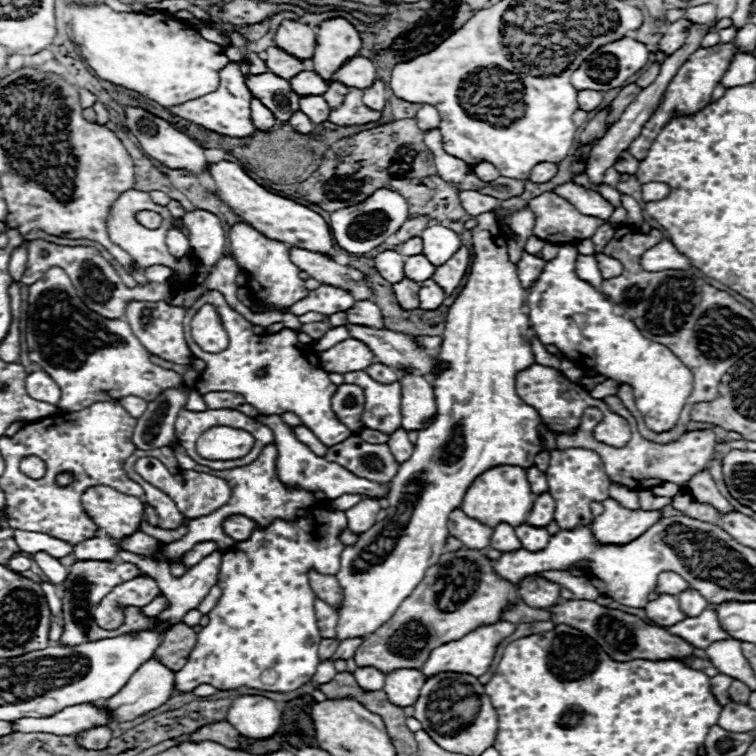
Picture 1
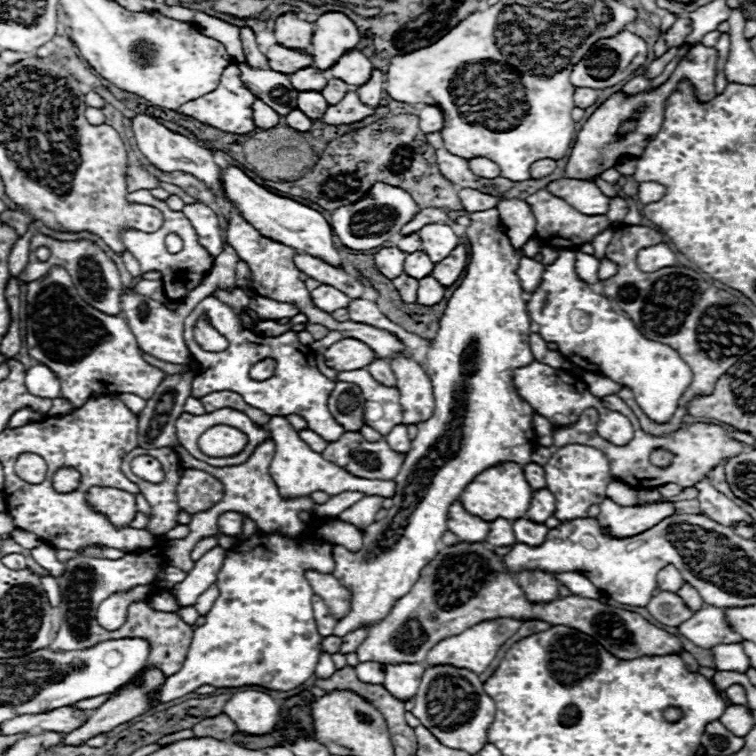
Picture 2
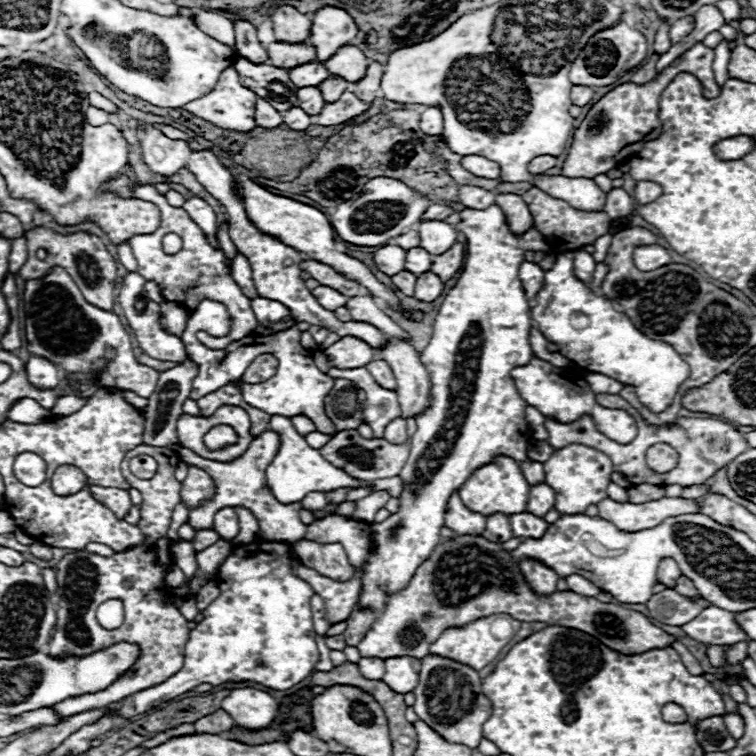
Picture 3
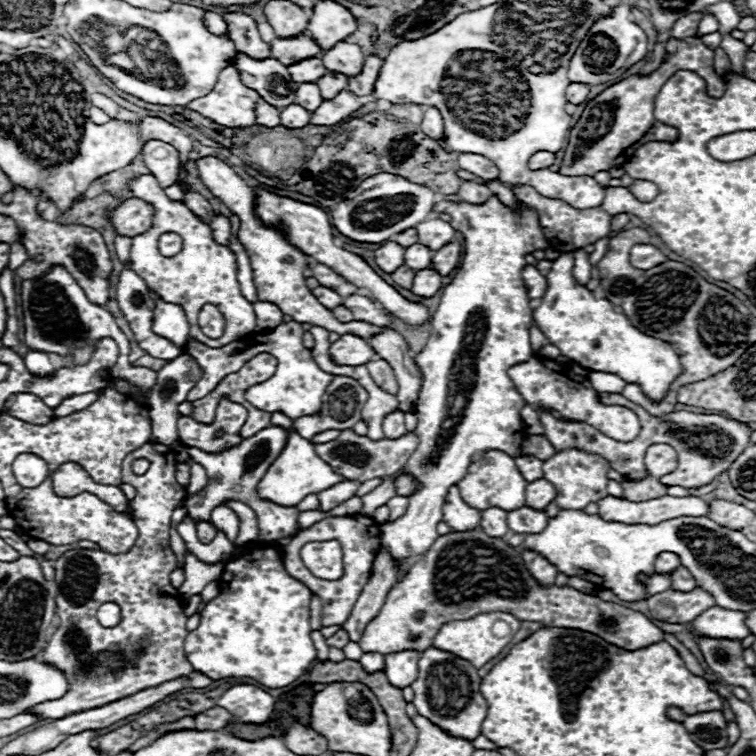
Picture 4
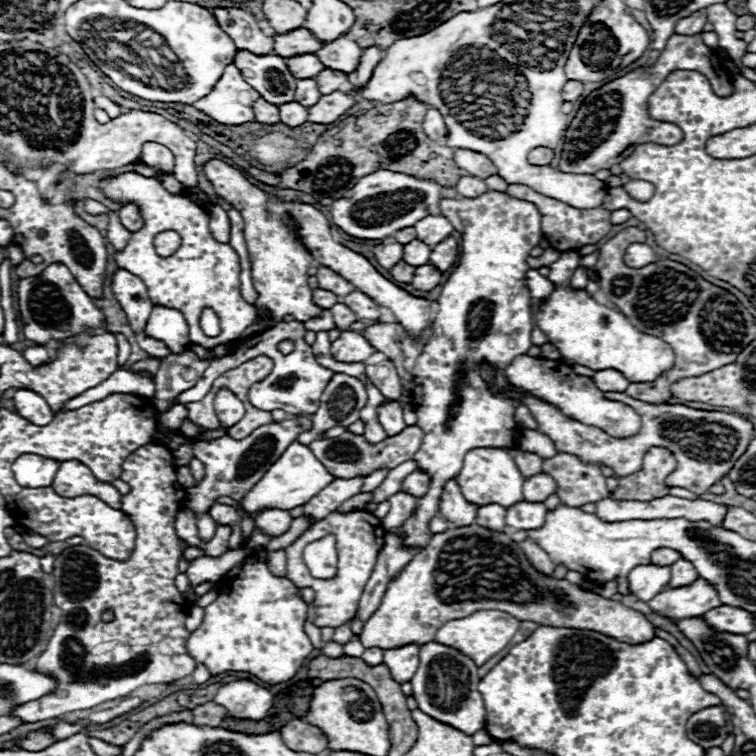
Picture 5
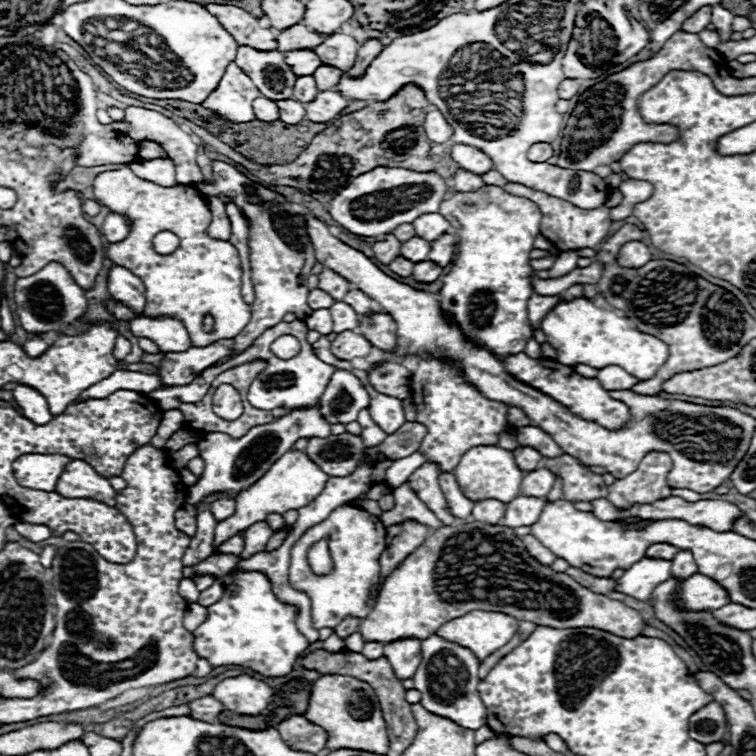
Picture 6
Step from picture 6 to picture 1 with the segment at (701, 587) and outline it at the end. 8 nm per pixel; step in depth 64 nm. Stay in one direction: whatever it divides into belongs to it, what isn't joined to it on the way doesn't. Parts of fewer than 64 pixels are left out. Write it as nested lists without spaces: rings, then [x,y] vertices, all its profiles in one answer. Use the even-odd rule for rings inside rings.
[[[662,594],[656,600],[648,602],[644,610],[646,610],[648,620],[656,626],[674,626],[686,618],[678,606],[678,598],[668,596],[668,594]]]

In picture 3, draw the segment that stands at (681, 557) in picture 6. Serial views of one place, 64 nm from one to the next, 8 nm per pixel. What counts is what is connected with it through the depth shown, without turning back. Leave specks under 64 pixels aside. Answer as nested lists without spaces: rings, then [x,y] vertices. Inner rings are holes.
[[[684,576],[678,578],[678,584],[676,584],[674,590],[676,592],[682,592],[682,596],[690,596],[692,600],[694,600],[694,596],[698,596],[698,590],[694,588],[694,584],[688,578],[684,578]]]

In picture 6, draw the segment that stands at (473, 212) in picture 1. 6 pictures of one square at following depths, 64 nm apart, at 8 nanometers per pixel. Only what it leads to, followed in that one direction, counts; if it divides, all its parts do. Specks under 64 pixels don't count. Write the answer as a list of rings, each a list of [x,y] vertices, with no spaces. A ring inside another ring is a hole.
[[[460,170],[452,180],[452,188],[456,192],[476,192],[482,186],[484,186],[482,178],[478,174],[472,174],[472,172],[466,172],[466,170]]]

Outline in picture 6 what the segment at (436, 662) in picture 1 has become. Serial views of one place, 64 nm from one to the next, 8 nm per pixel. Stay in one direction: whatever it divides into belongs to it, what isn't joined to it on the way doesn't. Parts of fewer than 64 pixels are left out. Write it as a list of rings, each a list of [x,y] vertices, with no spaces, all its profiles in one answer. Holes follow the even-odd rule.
[[[474,610],[466,616],[454,618],[438,628],[438,636],[444,640],[454,640],[478,656],[478,662],[484,662],[492,652],[510,642],[518,630],[518,620],[502,612],[484,612]]]

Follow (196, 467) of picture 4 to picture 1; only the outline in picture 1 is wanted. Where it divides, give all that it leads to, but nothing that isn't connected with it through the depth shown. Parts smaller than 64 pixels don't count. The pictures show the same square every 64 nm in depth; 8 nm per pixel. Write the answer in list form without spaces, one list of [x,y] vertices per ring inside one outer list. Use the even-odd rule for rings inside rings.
[[[140,458],[134,468],[136,468],[136,472],[144,480],[148,480],[156,488],[164,490],[176,502],[178,512],[182,512],[182,516],[188,518],[188,520],[206,516],[206,514],[222,508],[230,500],[230,496],[232,496],[232,490],[230,490],[230,486],[228,486],[226,480],[210,476],[210,474],[194,472],[194,470],[180,470],[178,474],[170,474],[166,466],[160,460],[156,460],[156,458]]]

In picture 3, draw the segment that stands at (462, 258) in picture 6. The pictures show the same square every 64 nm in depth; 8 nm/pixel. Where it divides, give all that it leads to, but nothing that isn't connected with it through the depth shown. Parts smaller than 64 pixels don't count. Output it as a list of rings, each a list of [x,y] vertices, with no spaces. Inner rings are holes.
[[[430,204],[430,208],[422,214],[422,220],[446,220],[452,210],[446,204]],[[496,204],[486,210],[466,208],[460,214],[462,224],[458,224],[458,228],[464,232],[470,252],[466,252],[464,268],[456,286],[446,294],[440,306],[434,322],[434,334],[420,354],[420,362],[428,370],[432,382],[432,408],[416,418],[418,432],[410,440],[410,456],[400,472],[404,486],[402,494],[398,496],[398,512],[390,514],[384,522],[370,524],[374,546],[366,558],[364,574],[360,578],[362,588],[358,596],[358,606],[374,612],[382,612],[386,608],[388,596],[400,592],[402,588],[406,588],[406,584],[410,584],[418,564],[422,564],[422,560],[426,560],[426,556],[430,556],[430,552],[434,552],[434,548],[438,546],[440,530],[444,526],[446,504],[452,492],[456,492],[474,470],[488,464],[496,456],[508,456],[516,462],[528,458],[528,444],[532,438],[528,434],[530,426],[524,416],[528,404],[520,398],[514,380],[510,378],[512,368],[528,364],[534,358],[528,342],[528,334],[532,328],[530,306],[518,278],[518,268],[524,260],[526,250],[548,250],[548,244],[536,228],[528,230],[520,238],[510,234],[504,214]]]

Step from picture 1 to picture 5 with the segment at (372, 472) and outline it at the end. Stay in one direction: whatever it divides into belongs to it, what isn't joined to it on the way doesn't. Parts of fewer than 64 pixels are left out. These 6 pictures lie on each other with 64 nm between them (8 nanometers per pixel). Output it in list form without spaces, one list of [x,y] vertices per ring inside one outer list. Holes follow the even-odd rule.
[[[408,426],[404,428],[400,434],[390,436],[378,444],[370,444],[364,436],[356,436],[352,432],[344,432],[338,438],[330,438],[330,440],[314,440],[310,444],[310,450],[314,452],[314,456],[318,456],[318,460],[322,460],[322,464],[326,464],[328,472],[334,474],[336,478],[358,478],[358,476],[370,476],[374,470],[380,468],[396,468],[398,464],[410,460],[414,456],[414,452],[420,448],[422,442],[422,430],[416,426]]]

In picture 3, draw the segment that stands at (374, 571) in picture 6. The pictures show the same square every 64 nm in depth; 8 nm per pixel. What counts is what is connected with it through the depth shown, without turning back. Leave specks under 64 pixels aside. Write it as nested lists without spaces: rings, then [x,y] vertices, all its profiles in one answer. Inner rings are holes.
[[[326,516],[308,526],[304,536],[314,542],[340,542],[354,566],[360,566],[366,560],[366,554],[372,544],[370,526],[364,522],[348,520],[344,516]],[[296,566],[296,574],[302,580],[306,580],[318,596],[324,598],[326,616],[332,624],[342,622],[352,614],[356,600],[358,600],[358,592],[360,592],[358,578],[352,578],[348,582],[338,582],[338,580],[322,578],[318,572],[314,572],[306,566]]]

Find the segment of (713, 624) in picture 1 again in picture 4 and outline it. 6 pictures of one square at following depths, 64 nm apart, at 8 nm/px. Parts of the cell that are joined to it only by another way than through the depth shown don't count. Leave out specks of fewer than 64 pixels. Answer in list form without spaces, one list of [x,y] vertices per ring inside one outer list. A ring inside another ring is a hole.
[[[714,606],[706,612],[702,612],[696,620],[692,620],[690,632],[694,636],[714,636],[714,638],[728,638],[728,640],[742,640],[750,634],[750,630],[744,624],[746,614],[738,610],[724,610],[720,606]]]

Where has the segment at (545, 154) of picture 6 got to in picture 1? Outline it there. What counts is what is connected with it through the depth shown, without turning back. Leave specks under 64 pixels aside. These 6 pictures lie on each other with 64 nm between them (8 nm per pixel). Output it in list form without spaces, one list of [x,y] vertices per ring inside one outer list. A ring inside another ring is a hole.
[[[546,162],[546,164],[536,164],[536,166],[532,168],[528,180],[534,182],[534,184],[544,184],[544,182],[550,182],[550,180],[556,176],[556,172],[558,172],[556,164],[550,164],[550,162]]]

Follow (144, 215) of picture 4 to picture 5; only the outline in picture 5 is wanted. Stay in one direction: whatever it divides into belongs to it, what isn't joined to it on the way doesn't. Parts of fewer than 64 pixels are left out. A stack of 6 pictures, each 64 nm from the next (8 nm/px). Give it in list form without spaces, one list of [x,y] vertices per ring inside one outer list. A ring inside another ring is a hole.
[[[126,204],[120,208],[120,224],[128,230],[128,232],[138,232],[138,228],[142,228],[144,220],[142,220],[142,214],[140,214],[140,208],[136,204]]]

